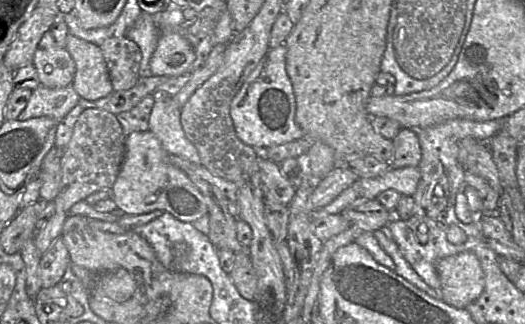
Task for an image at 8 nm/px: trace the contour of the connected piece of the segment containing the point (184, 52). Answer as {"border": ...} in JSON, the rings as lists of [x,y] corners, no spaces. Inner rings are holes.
{"border":[[[161,30],[150,59],[150,71],[152,75],[183,75],[188,72],[195,58],[192,45],[183,35],[177,31]]]}

